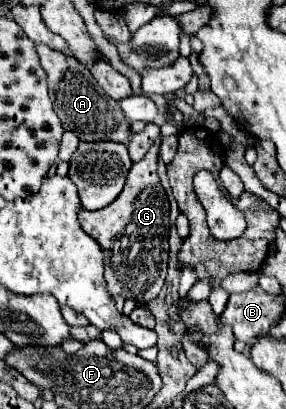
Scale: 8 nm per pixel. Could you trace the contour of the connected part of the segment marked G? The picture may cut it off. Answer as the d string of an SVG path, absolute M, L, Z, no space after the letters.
M158 139L152 149L132 165L128 173L128 181L124 185L124 193L100 211L86 211L82 209L78 213L78 221L82 229L94 237L104 251L104 279L108 283L108 291L118 291L118 295L128 295L136 299L140 305L152 301L166 279L168 269L168 197L166 191L160 185L160 179L156 175L156 161L160 151Z

